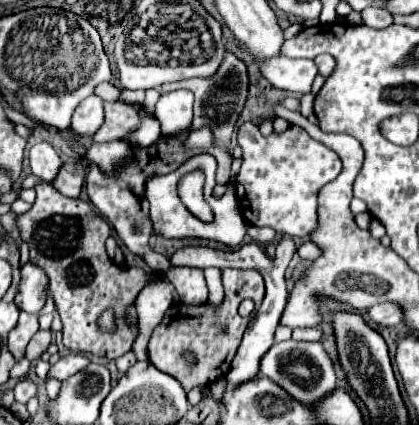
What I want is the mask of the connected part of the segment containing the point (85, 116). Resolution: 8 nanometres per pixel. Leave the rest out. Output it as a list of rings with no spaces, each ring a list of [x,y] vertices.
[[[98,95],[86,97],[72,115],[72,131],[78,137],[92,137],[104,123],[104,107]]]

